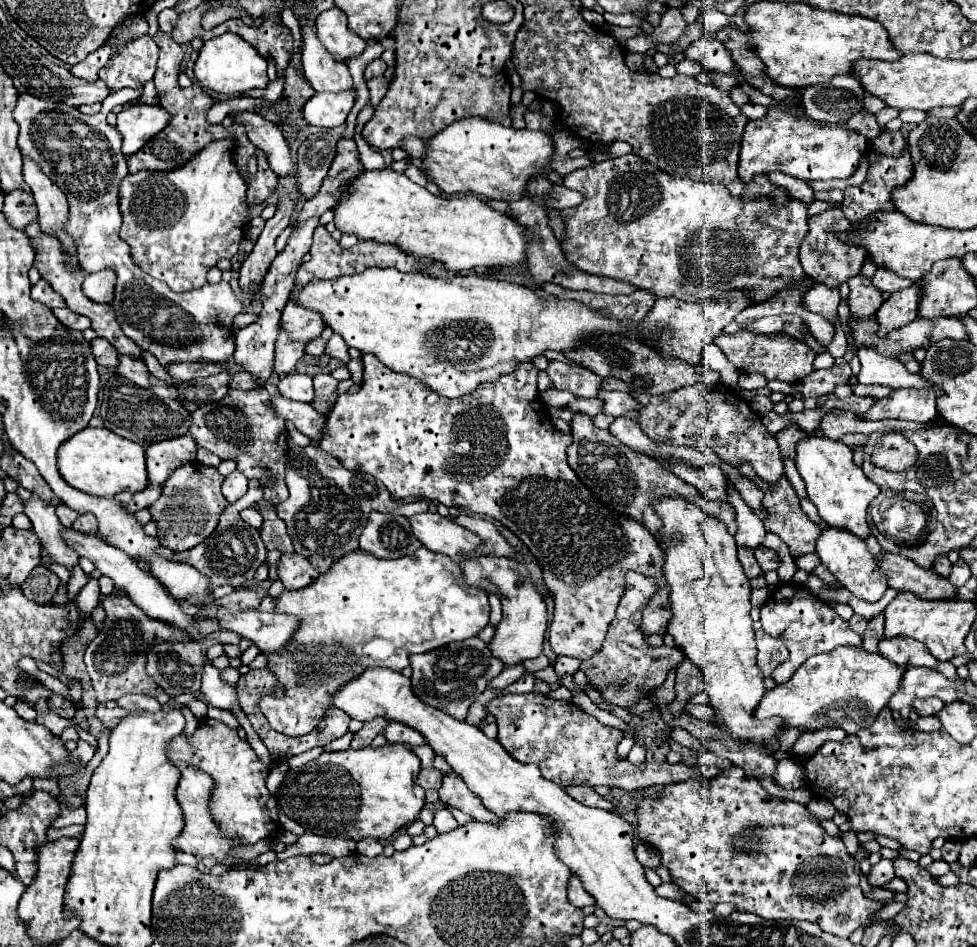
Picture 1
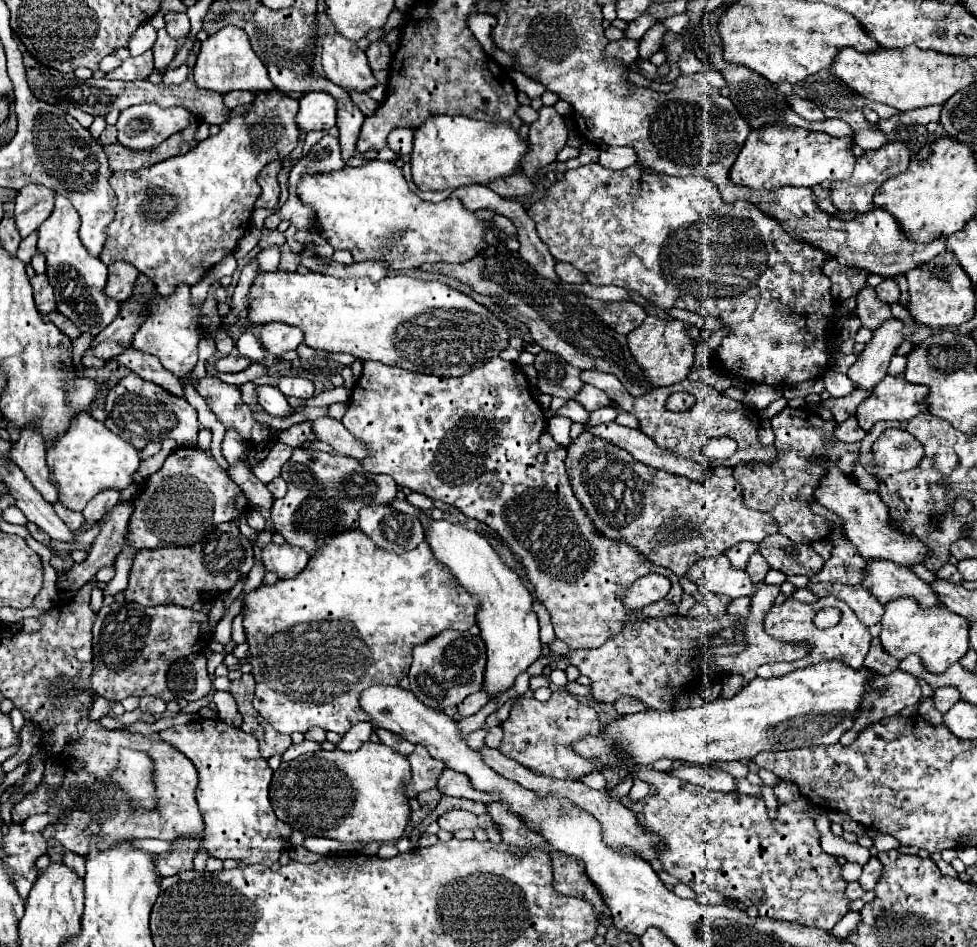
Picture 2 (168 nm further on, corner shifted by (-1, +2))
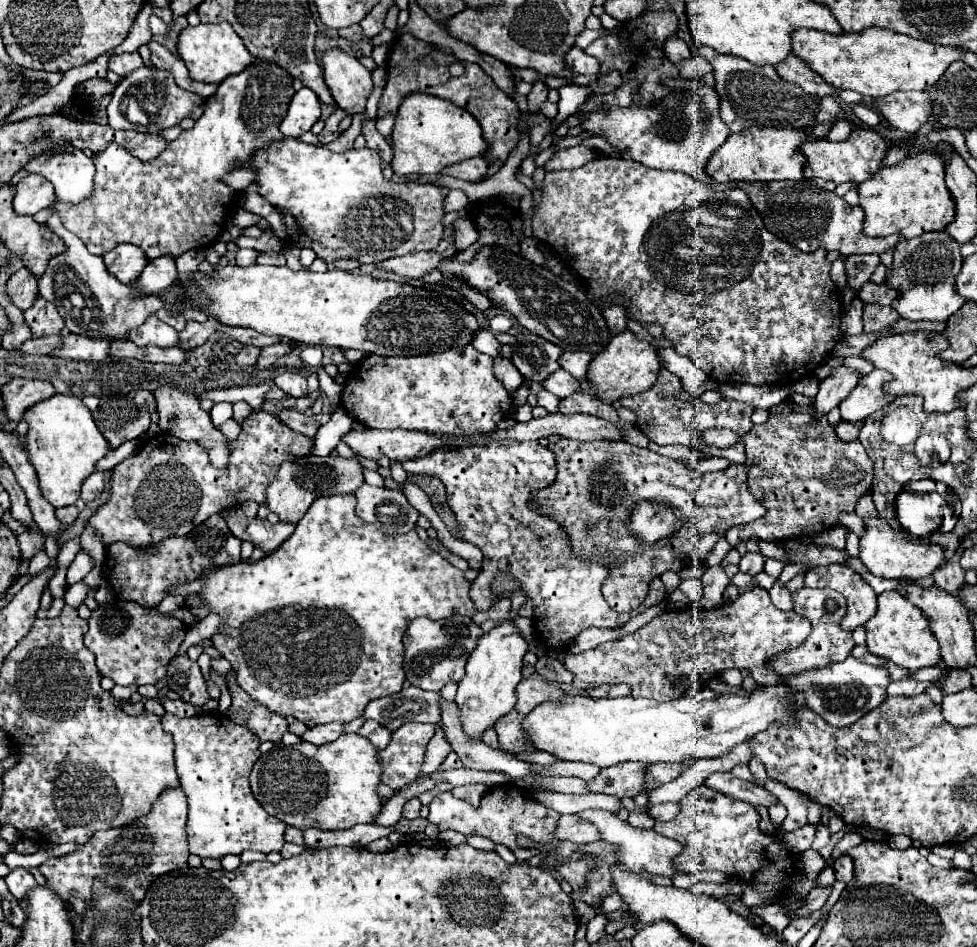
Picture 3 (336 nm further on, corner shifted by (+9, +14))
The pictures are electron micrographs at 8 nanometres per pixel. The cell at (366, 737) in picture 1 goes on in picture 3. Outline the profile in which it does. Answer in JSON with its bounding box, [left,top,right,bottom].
[301,722,343,744]

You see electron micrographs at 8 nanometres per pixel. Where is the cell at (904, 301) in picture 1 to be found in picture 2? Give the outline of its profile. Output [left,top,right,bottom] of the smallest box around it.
[847,318,903,388]

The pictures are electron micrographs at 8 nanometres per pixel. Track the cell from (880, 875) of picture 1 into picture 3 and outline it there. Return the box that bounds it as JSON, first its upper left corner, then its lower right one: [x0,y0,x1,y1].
[831,856,853,882]

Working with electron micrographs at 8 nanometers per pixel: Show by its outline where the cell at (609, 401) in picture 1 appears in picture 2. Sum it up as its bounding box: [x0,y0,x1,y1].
[575,384,613,412]

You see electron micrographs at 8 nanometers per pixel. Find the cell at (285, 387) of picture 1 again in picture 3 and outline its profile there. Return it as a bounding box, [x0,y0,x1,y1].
[275,372,309,398]

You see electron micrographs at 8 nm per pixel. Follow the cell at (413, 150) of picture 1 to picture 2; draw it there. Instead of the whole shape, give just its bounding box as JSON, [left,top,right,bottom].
[387,128,413,156]

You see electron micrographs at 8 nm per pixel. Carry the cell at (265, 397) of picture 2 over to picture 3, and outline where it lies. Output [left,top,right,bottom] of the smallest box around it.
[279,410,319,438]

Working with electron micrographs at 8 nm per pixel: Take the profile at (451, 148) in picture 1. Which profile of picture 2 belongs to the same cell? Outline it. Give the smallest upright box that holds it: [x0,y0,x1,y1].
[411,116,529,190]

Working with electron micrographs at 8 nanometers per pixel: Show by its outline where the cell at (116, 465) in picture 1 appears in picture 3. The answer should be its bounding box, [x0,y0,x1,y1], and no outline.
[23,394,111,508]

